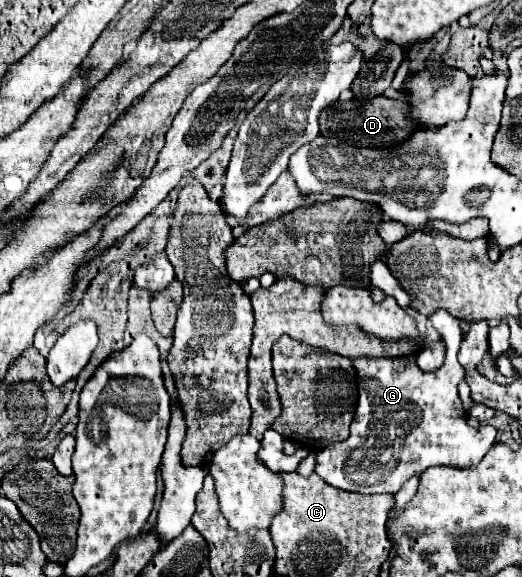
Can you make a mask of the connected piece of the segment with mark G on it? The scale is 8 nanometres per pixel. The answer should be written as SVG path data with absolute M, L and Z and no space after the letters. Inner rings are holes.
M443 309L429 320L447 343L447 355L437 371L421 371L409 359L353 359L357 371L359 397L351 435L335 445L327 445L315 455L315 473L329 485L353 493L397 493L401 485L433 465L469 467L477 465L495 445L497 429L469 427L457 393L457 385L465 379L465 371L457 361L461 345L459 319ZM401 427L407 429L401 443Z

